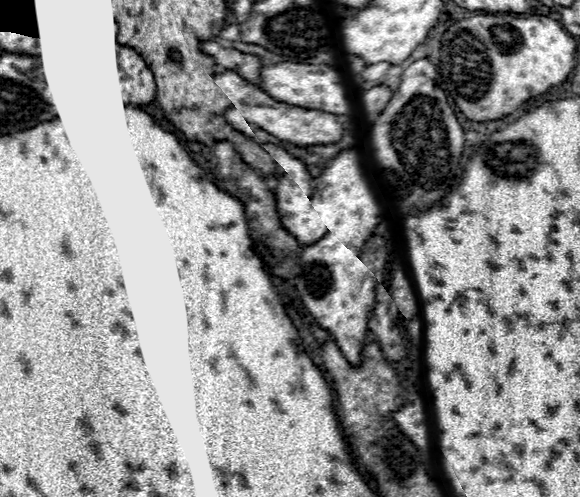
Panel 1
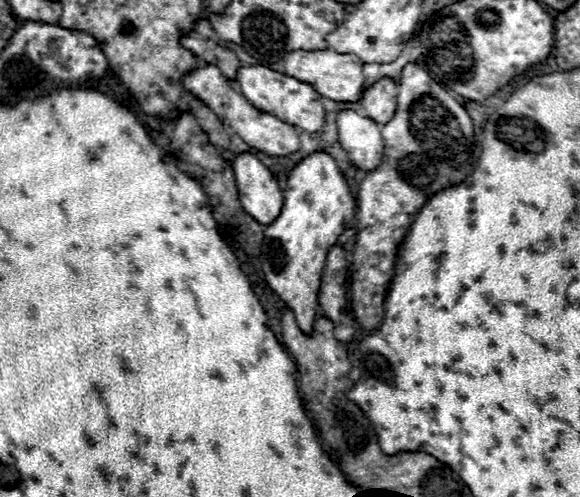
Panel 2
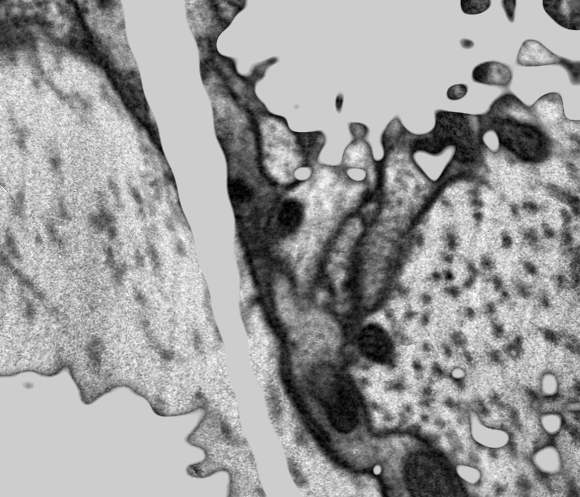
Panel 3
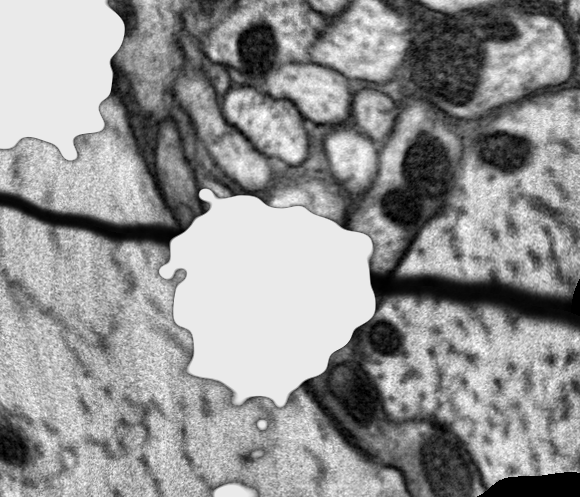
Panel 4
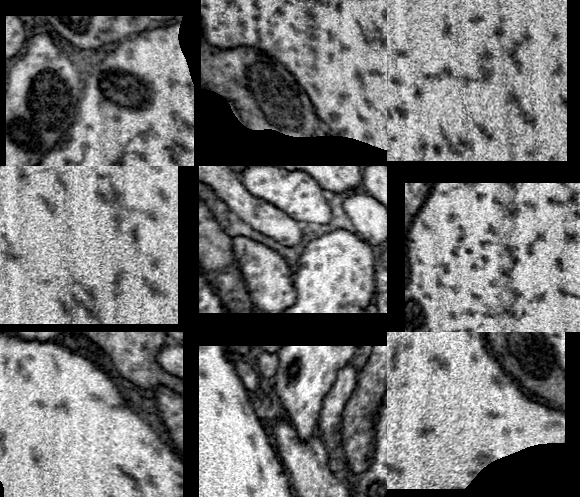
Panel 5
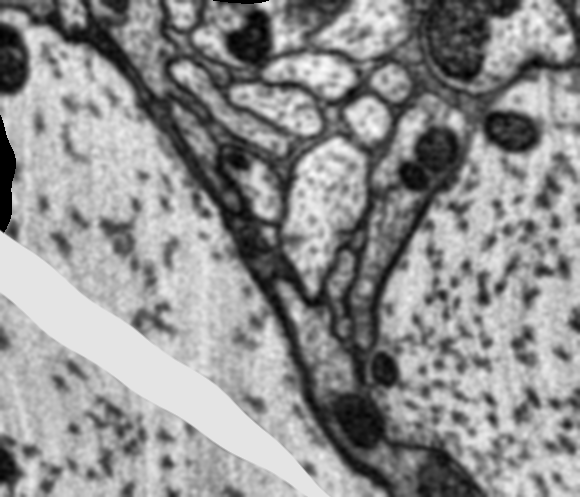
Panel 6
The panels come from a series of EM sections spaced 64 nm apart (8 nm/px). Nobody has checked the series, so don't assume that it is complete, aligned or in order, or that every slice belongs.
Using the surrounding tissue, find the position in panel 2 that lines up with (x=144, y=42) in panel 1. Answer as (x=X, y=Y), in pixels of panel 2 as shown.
(x=95, y=26)

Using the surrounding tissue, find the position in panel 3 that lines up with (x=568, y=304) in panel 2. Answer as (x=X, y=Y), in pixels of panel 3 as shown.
(x=578, y=299)

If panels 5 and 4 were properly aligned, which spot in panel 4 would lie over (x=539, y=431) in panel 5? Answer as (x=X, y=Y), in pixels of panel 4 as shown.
(x=355, y=478)

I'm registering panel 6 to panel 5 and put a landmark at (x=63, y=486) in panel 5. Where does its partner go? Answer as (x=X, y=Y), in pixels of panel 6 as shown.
(x=99, y=197)

